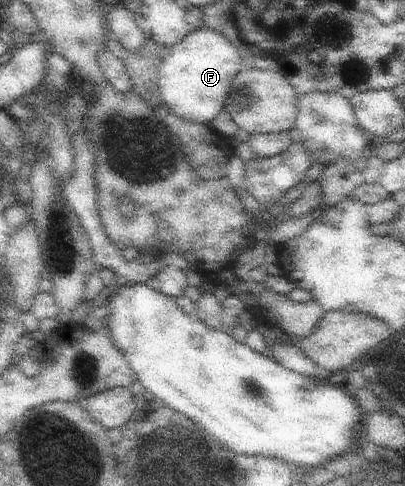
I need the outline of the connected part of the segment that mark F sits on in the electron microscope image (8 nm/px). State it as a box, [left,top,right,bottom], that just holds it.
[158,27,243,123]

